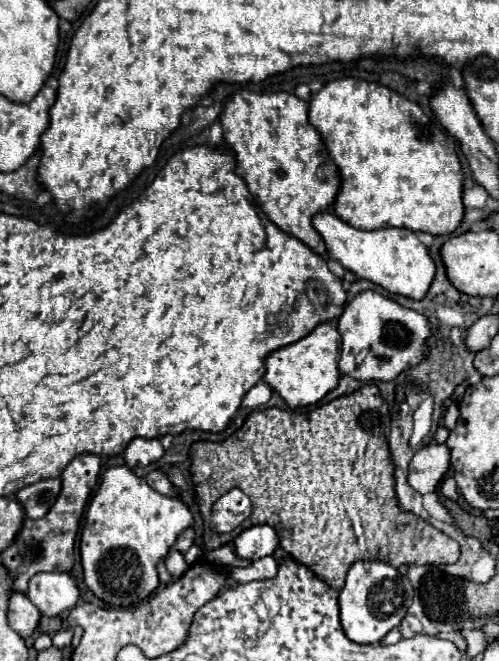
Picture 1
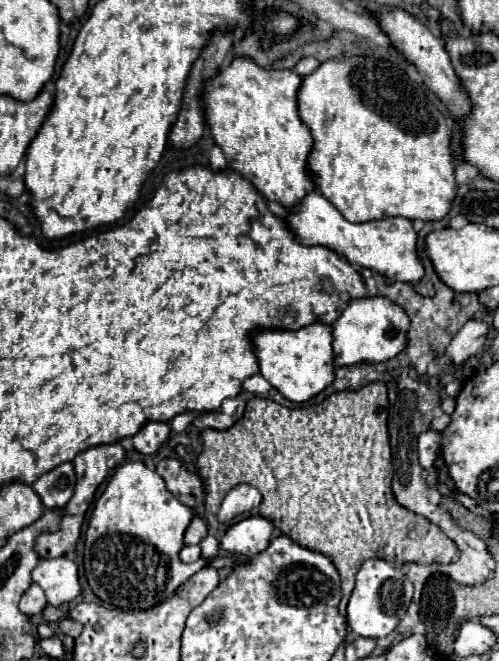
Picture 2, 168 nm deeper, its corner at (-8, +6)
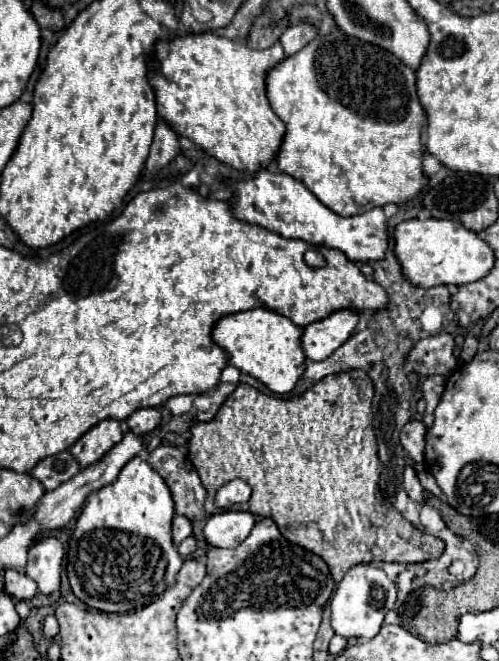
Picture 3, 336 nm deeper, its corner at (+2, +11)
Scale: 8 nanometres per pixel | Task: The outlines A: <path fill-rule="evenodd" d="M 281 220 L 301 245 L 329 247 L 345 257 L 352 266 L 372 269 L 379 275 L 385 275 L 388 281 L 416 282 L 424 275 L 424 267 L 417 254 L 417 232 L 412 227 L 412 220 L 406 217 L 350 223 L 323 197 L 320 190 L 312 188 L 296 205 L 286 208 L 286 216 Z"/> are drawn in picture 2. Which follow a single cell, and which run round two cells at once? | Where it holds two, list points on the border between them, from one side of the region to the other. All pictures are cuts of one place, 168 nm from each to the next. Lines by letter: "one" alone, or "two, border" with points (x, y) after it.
A: one

